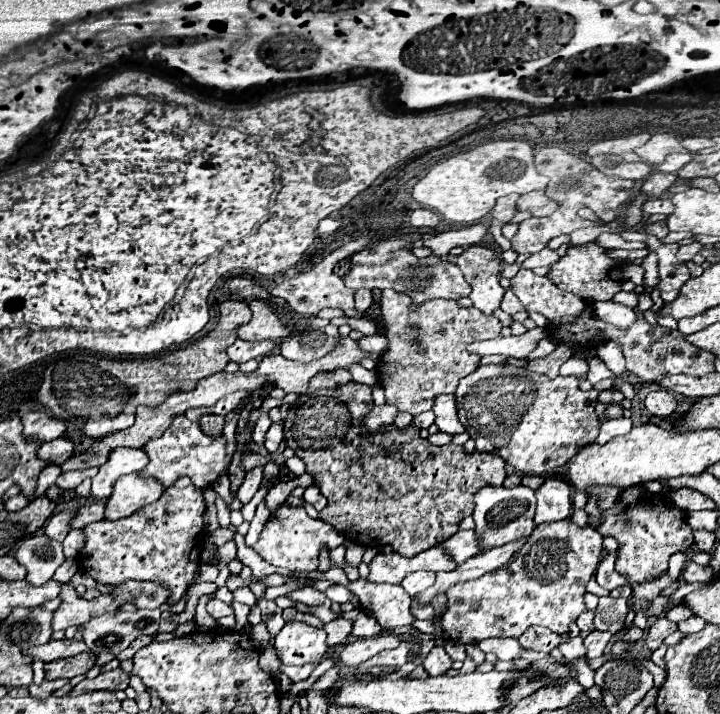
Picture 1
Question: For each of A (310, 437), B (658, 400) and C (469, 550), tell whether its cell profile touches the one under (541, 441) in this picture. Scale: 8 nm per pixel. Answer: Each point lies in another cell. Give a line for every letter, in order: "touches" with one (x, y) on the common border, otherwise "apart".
A: touches (493, 452)
B: apart
C: apart

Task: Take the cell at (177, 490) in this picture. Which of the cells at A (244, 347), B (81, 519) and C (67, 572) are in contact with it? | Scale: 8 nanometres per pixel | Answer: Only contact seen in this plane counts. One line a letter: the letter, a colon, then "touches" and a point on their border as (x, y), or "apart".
A: apart
B: touches (91, 522)
C: touches (78, 562)

